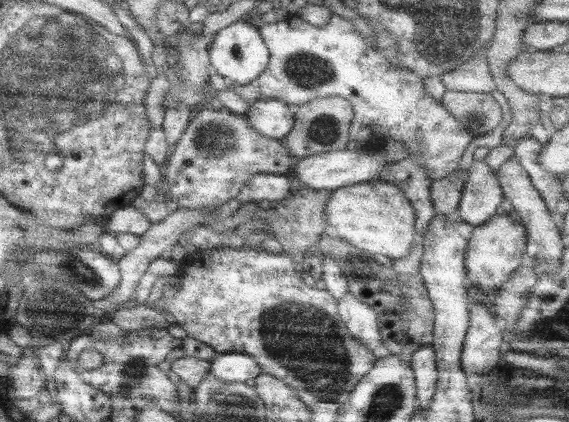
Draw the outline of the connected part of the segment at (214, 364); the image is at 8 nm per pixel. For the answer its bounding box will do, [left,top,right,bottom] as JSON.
[209,353,261,383]

